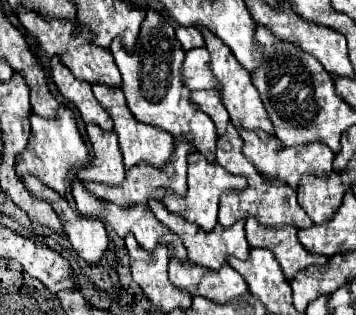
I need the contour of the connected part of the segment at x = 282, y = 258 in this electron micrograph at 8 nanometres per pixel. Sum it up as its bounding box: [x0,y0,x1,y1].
[245,219,327,281]

